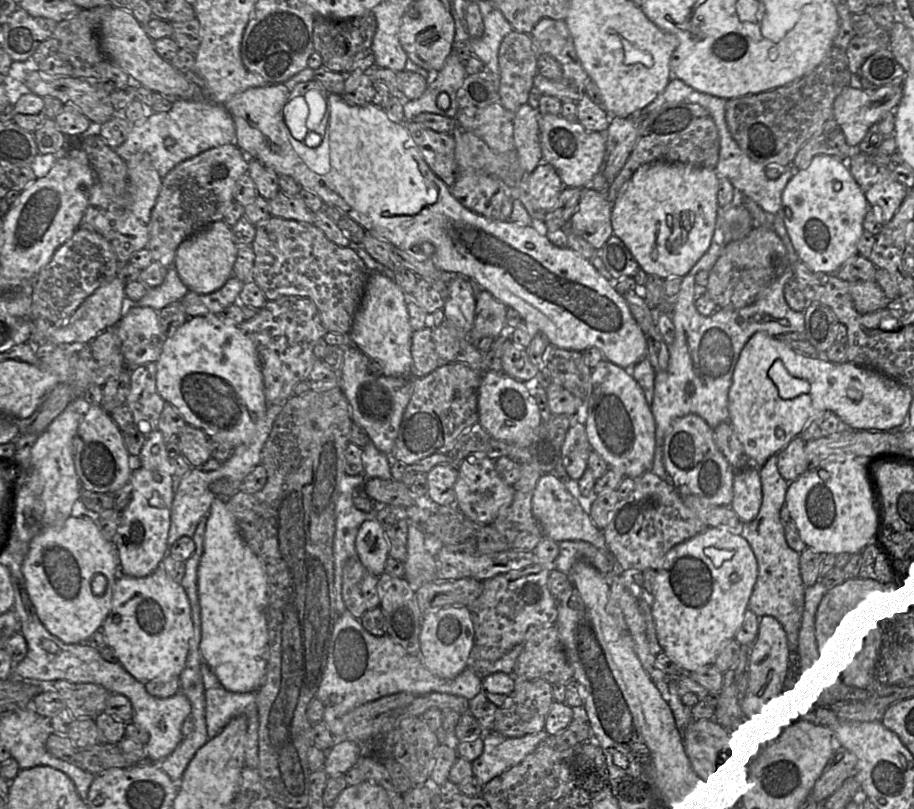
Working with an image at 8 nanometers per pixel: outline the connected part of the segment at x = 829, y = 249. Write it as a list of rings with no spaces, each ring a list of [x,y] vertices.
[[[819,154],[794,174],[782,193],[784,224],[799,258],[813,271],[834,274],[848,259],[858,254],[858,242],[864,232],[863,221],[869,209],[860,186],[845,162],[837,157]]]

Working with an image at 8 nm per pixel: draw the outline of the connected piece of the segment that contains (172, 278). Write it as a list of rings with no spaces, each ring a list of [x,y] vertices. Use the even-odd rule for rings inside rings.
[[[174,266],[168,268],[166,277],[162,284],[149,288],[147,293],[136,303],[128,303],[140,307],[151,307],[159,312],[164,307],[180,301],[189,289],[179,278]]]

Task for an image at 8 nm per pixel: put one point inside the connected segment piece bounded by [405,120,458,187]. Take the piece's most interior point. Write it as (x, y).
(438, 149)

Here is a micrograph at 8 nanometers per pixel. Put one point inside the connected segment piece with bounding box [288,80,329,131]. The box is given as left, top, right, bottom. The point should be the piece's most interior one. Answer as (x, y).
(316, 95)

